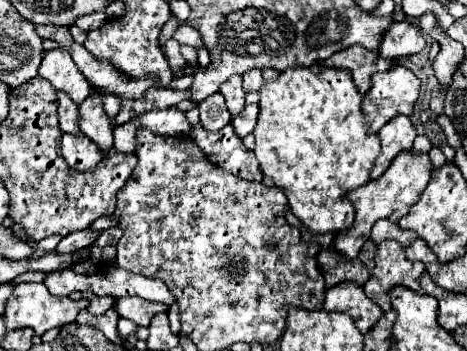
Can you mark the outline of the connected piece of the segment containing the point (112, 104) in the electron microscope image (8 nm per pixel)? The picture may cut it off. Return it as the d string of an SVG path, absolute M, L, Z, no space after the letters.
M102 94L102 98L104 98L104 110L106 110L106 114L110 116L110 122L112 122L112 126L116 126L116 112L120 110L120 102L116 100L116 98L106 98L104 94Z

